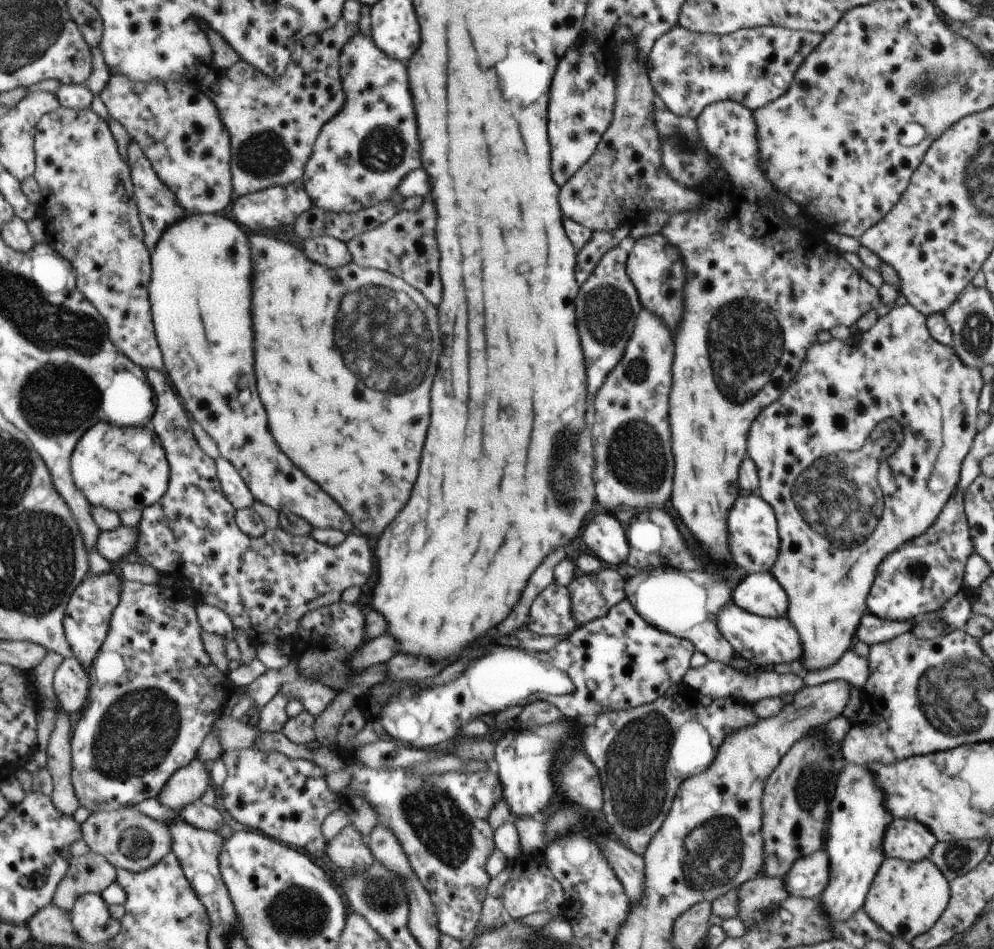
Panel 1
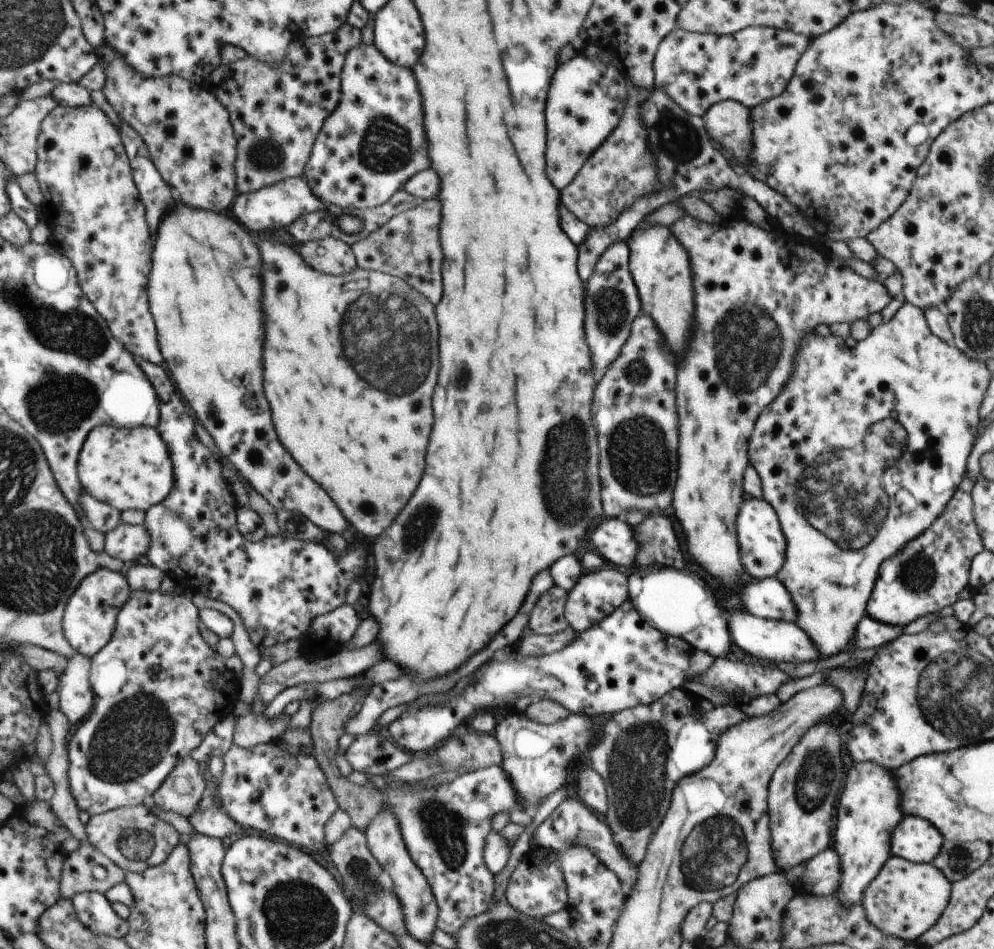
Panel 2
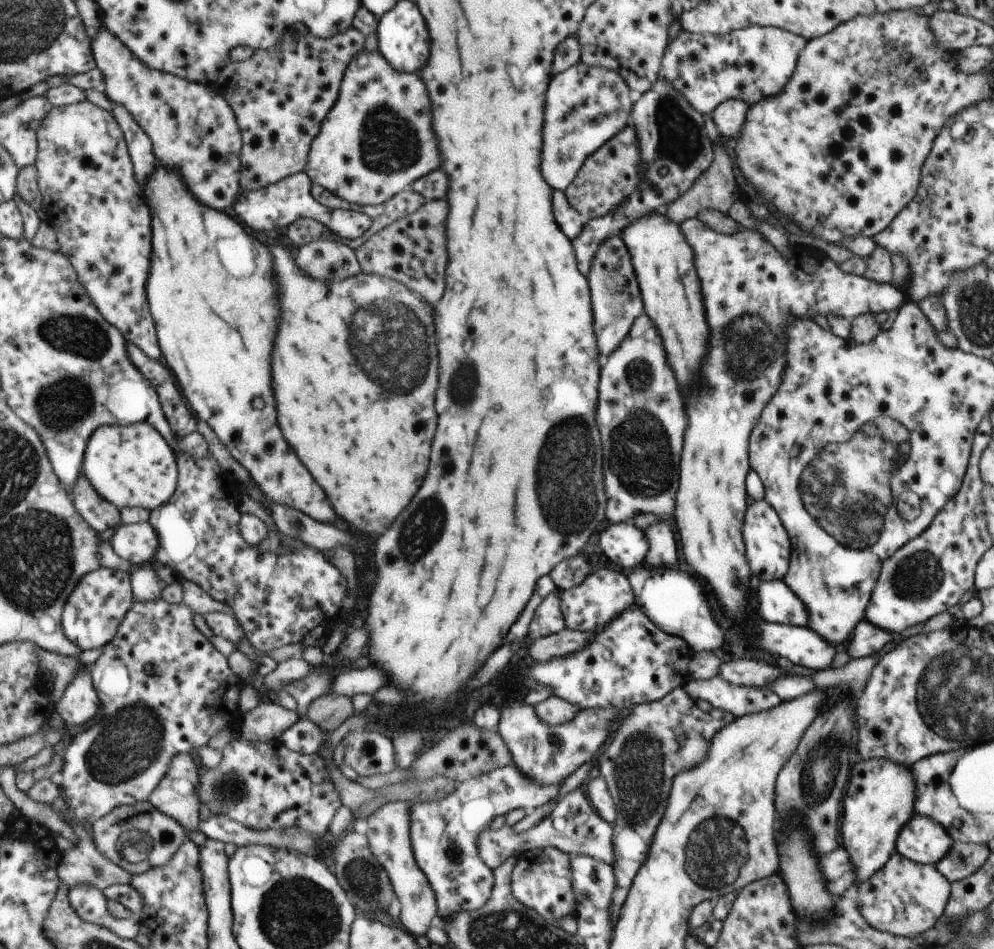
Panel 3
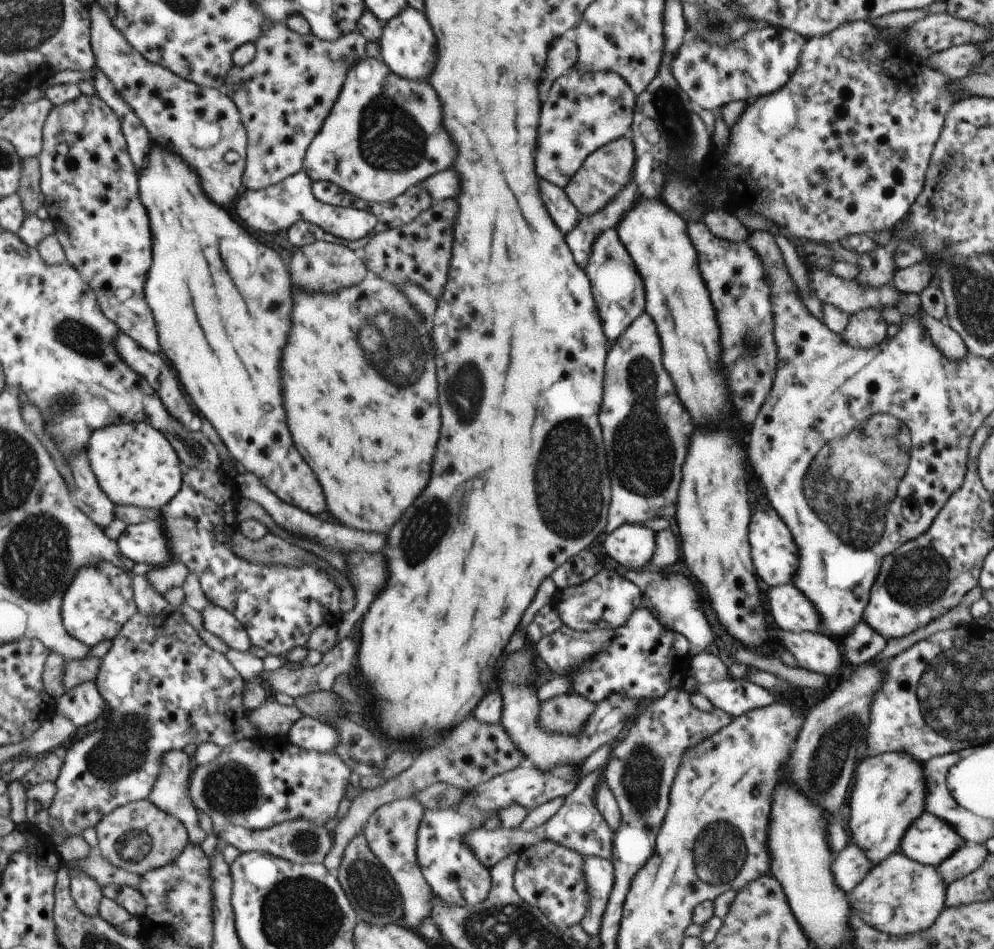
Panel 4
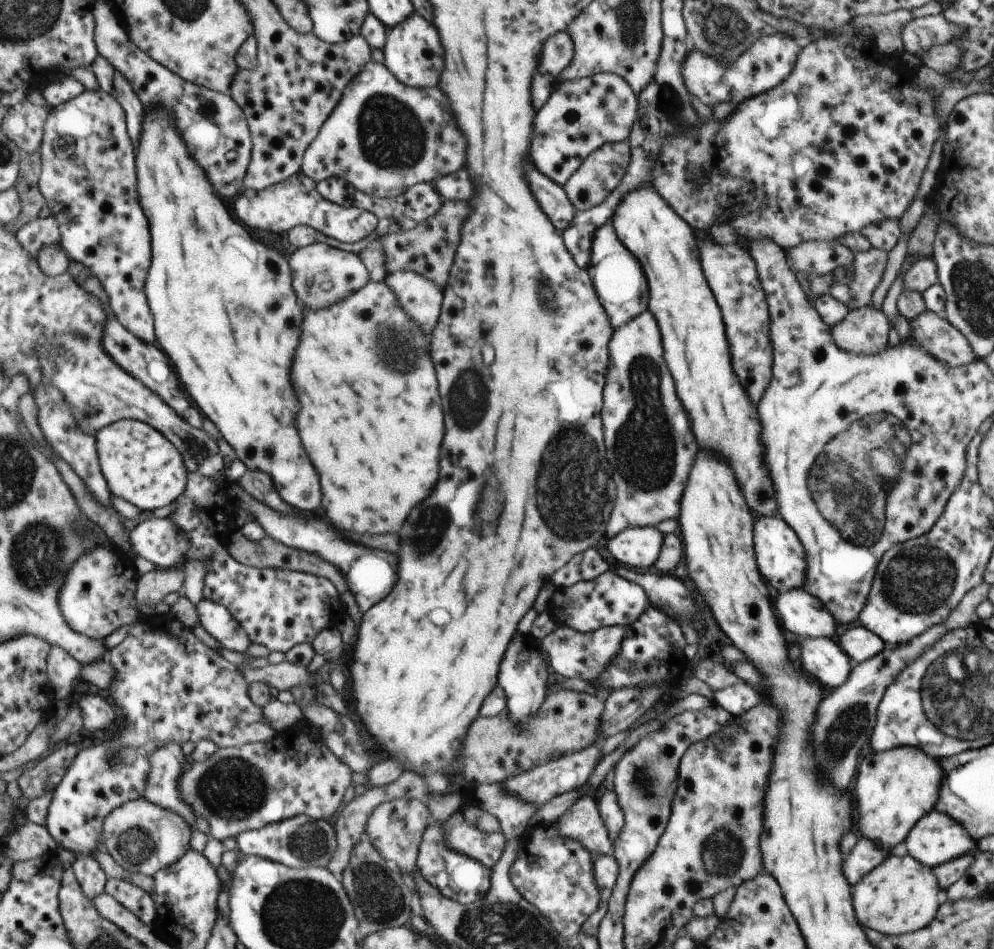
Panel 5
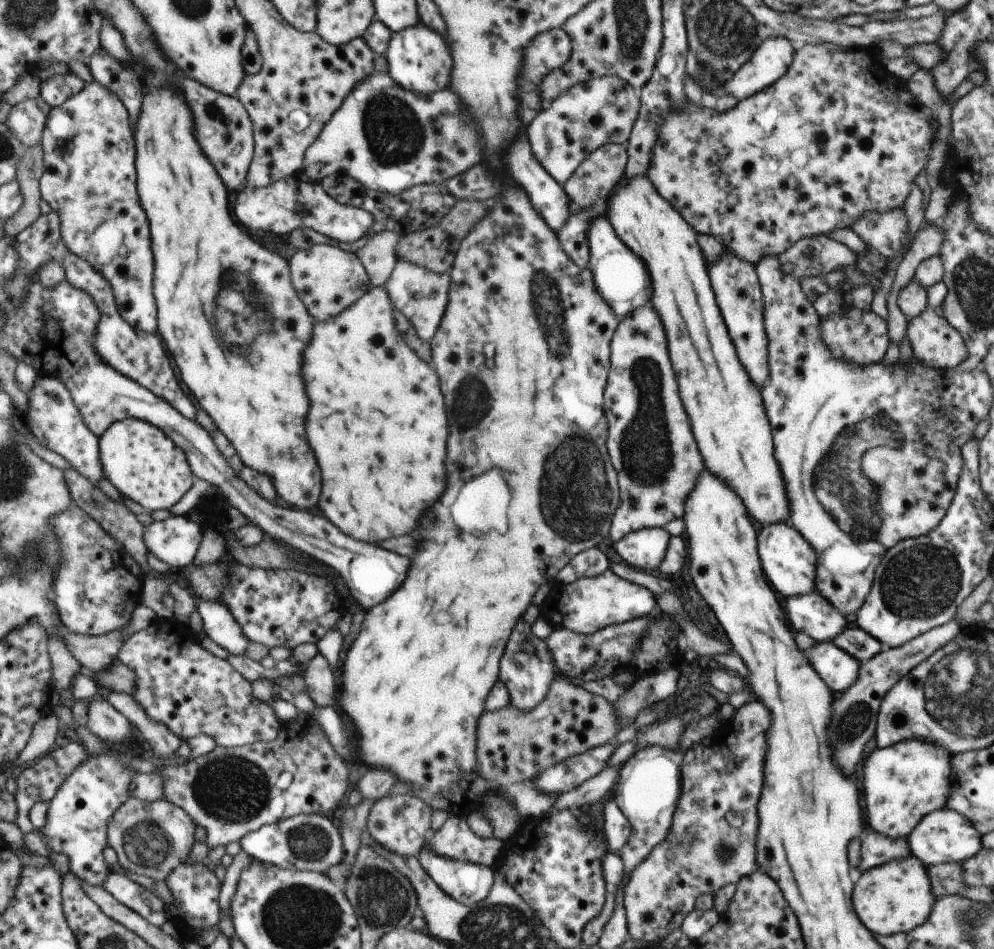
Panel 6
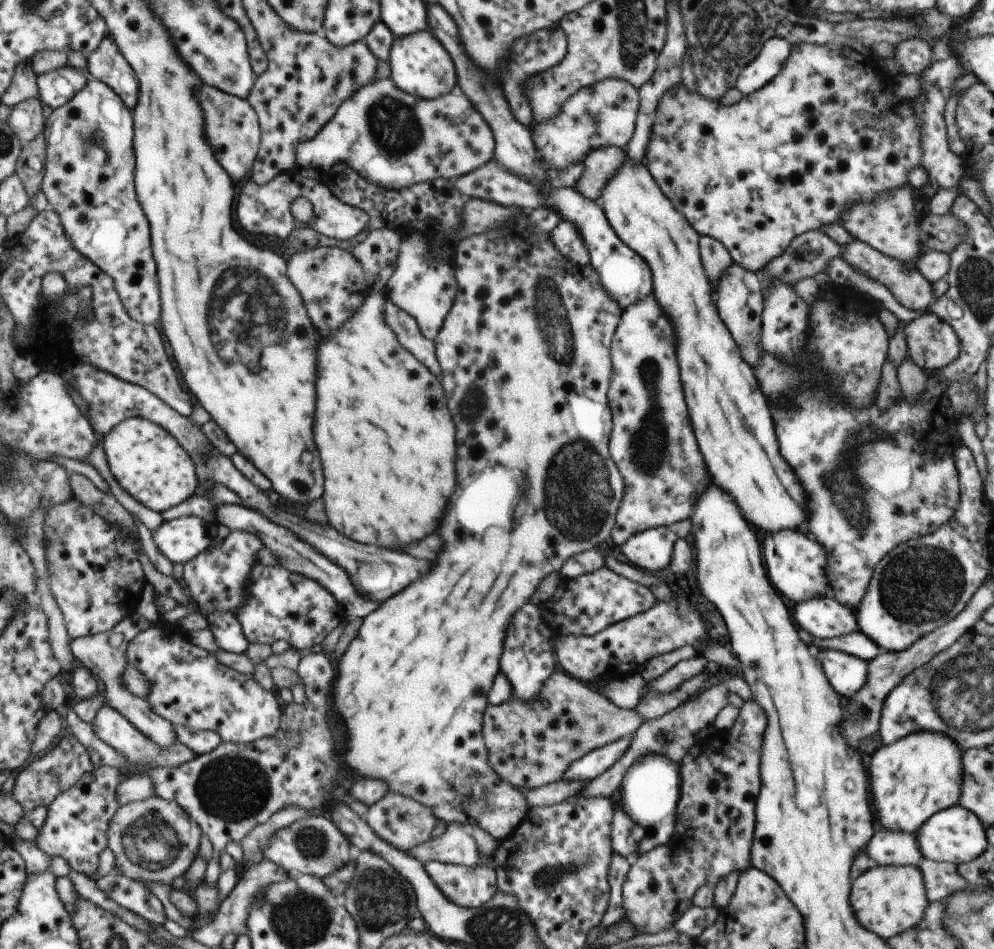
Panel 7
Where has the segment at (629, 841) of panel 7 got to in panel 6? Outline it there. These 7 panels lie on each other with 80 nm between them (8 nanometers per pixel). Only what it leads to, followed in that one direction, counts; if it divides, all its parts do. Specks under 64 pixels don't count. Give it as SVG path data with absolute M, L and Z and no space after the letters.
M612 796L601 802L602 836L606 840L606 846L611 852L617 852L626 845L627 839L632 835L630 821L626 815L619 810L618 805L613 801Z

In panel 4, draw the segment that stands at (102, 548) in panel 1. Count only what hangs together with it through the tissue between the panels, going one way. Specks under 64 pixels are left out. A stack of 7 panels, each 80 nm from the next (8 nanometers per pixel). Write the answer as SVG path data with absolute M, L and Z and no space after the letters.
M160 520L127 526L118 545L123 556L135 563L157 567L172 562L170 543Z

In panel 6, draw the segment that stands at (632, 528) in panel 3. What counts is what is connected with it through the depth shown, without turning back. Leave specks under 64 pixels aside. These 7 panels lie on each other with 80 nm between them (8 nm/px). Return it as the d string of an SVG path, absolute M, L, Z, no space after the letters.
M651 527L627 533L612 547L627 565L651 572L662 564L669 540L670 535L663 527Z

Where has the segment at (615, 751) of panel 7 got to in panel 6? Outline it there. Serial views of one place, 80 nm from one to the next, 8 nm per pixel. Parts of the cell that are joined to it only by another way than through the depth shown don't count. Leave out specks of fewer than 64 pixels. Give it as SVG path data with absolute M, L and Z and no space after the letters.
M615 741L586 750L538 774L531 785L545 794L560 795L601 773L619 744Z

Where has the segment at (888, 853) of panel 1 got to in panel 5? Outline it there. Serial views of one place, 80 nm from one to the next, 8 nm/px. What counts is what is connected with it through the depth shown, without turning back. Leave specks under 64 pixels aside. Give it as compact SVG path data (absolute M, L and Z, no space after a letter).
M934 810L919 818L918 823L907 834L904 843L907 855L929 868L942 865L943 862L951 861L953 858L959 858L976 848L976 842L969 838L969 834L961 824L949 818L947 814L939 814Z

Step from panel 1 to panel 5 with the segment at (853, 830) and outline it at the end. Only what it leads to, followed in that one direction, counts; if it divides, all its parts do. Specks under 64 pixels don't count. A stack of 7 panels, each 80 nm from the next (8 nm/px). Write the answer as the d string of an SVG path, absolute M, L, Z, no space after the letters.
M909 746L874 752L865 756L855 778L855 804L857 804L857 826L863 838L875 842L879 848L885 848L889 853L895 845L905 841L907 834L918 823L920 817L926 816L934 809L939 793L939 780L943 772L937 764L937 759L929 758L925 752Z

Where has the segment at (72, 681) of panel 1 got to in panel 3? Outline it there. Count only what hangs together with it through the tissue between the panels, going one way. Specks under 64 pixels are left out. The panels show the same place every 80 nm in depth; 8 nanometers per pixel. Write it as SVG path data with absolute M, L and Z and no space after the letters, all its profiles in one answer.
M104 648L89 649L79 656L82 667L65 690L63 698L57 702L57 711L67 726L90 724L97 714L101 714L102 700L94 685L91 669L103 651Z

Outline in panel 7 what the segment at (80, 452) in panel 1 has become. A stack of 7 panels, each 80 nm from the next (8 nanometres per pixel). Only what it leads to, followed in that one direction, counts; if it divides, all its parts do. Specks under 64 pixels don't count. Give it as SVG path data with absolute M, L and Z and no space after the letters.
M131 417L106 434L105 447L111 470L123 488L141 504L164 513L197 494L201 486L195 458L171 431L152 420Z

